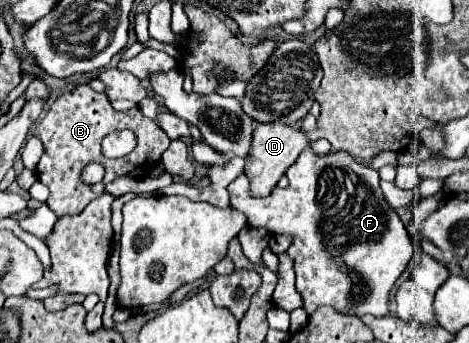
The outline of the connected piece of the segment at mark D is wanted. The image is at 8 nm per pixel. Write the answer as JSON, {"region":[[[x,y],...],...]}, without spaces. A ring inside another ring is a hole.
{"region":[[[261,122],[257,124],[253,132],[253,154],[247,158],[245,174],[251,180],[251,192],[253,196],[265,196],[269,190],[279,182],[281,174],[297,160],[297,156],[311,146],[309,138],[303,134],[299,122],[293,126],[287,126],[285,122]]]}

